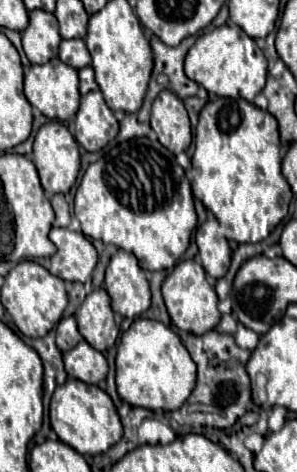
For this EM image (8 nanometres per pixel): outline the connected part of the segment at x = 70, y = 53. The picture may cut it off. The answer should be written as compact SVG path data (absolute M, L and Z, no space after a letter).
M63 39L59 45L59 57L67 65L73 65L75 69L91 65L91 55L85 47L83 39Z

